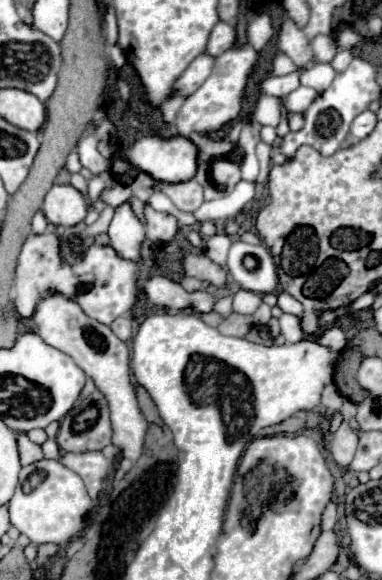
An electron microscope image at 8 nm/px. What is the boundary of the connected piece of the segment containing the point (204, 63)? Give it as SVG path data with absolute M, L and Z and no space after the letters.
M198 55L190 65L188 69L176 79L174 87L172 87L172 93L174 95L182 95L182 97L188 97L192 91L196 91L196 87L200 87L200 83L204 83L204 79L208 77L208 71L212 69L212 59L210 55Z

